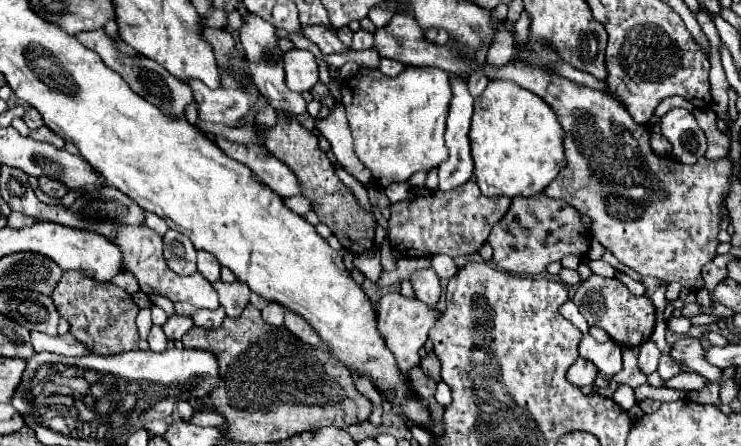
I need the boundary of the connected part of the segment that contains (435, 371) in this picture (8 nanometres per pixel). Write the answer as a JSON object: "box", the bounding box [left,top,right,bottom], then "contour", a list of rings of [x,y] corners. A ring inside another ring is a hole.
{"box":[421,353,441,383],"contour":[[[429,353],[423,361],[421,361],[421,369],[425,373],[425,377],[433,379],[435,383],[441,383],[441,377],[439,377],[439,371],[441,371],[441,363],[437,359],[435,353]]]}

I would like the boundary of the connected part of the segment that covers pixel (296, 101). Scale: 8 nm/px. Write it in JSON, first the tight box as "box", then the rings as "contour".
{"box":[239,15,307,115],"contour":[[[243,15],[245,25],[239,31],[241,37],[241,45],[245,51],[245,59],[249,63],[249,73],[253,77],[255,87],[259,89],[259,93],[263,97],[269,99],[269,105],[275,111],[291,111],[295,115],[305,115],[307,113],[307,101],[303,99],[303,95],[297,95],[293,91],[287,89],[285,85],[285,73],[283,73],[283,59],[281,59],[281,49],[277,47],[277,35],[275,35],[275,27],[271,23],[267,23],[265,19],[261,19],[259,15]]]}

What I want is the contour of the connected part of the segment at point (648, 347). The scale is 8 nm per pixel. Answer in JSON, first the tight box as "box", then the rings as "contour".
{"box":[639,339,661,375],"contour":[[[649,339],[639,347],[639,367],[645,375],[653,373],[657,370],[661,351],[658,349],[656,343]]]}

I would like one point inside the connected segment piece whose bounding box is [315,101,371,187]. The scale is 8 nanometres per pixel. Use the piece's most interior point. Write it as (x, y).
(334, 126)

